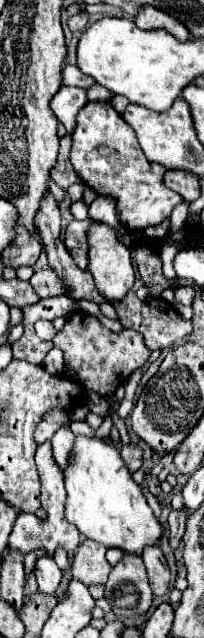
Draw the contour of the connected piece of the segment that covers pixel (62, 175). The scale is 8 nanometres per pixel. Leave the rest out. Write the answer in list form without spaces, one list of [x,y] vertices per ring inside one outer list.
[[[65,134],[61,140],[61,148],[59,148],[59,156],[57,156],[57,162],[51,170],[51,180],[57,182],[61,188],[67,188],[69,184],[73,182],[79,182],[71,162],[69,162],[69,150],[71,150],[71,136]]]

